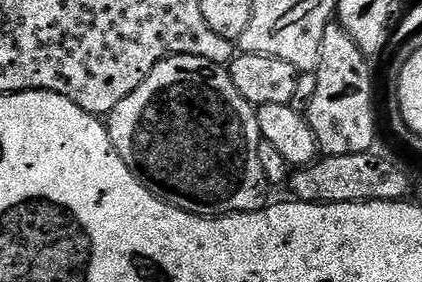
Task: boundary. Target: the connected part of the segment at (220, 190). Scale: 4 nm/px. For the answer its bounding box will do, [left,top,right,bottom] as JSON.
[105,55,269,217]

